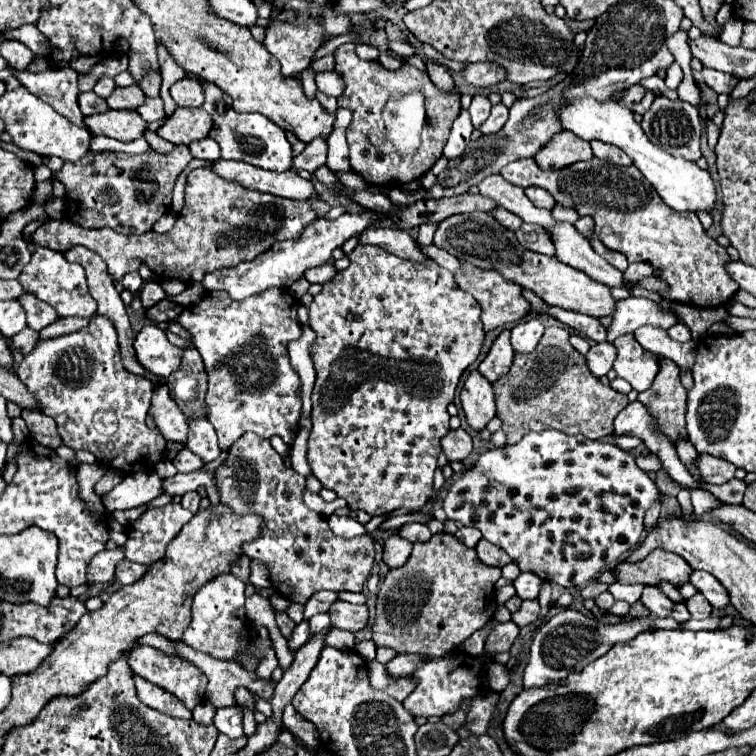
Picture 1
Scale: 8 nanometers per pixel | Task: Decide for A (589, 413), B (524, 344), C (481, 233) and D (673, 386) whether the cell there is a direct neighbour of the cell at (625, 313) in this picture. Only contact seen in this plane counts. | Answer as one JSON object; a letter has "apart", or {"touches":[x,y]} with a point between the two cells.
{"A":"apart","B":"apart","C":{"touches":[615,309]},"D":"apart"}

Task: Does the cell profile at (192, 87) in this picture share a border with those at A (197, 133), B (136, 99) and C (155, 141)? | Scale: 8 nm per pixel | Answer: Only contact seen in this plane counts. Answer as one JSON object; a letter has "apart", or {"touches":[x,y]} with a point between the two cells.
{"A":{"touches":[189,106]},"B":"apart","C":"apart"}

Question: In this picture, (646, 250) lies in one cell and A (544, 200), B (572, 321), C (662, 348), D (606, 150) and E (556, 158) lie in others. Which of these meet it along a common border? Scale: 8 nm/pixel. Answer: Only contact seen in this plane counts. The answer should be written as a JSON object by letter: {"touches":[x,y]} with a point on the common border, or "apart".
{"A":{"touches":[543,189]},"B":"apart","C":"apart","D":{"touches":[611,162]},"E":{"touches":[557,169]}}

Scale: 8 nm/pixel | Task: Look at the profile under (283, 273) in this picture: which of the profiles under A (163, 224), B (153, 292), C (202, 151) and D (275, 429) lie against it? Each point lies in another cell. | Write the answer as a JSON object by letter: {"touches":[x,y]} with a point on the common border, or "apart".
{"A":"apart","B":"apart","C":"apart","D":{"touches":[248,295]}}

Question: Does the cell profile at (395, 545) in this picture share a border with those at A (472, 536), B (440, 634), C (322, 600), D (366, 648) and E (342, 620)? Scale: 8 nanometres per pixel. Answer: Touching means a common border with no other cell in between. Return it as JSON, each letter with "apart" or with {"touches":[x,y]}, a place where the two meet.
{"A":"apart","B":{"touches":[407,558]},"C":"apart","D":"apart","E":"apart"}

